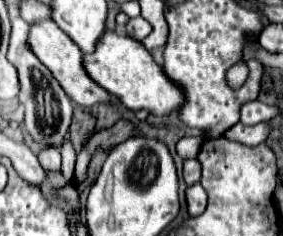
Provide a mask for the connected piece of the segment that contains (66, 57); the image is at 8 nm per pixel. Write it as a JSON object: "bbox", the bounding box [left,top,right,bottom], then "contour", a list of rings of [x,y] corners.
{"bbox":[27,19,119,107],"contour":[[[51,19],[39,21],[39,23],[31,23],[29,25],[29,37],[27,37],[27,45],[29,49],[35,53],[35,57],[57,77],[59,85],[63,87],[63,91],[79,105],[83,107],[91,107],[95,103],[105,103],[111,101],[115,105],[119,105],[119,101],[109,95],[105,89],[101,89],[99,85],[93,85],[91,77],[85,73],[83,69],[83,53],[81,49],[67,37],[67,33],[63,33]]]}

